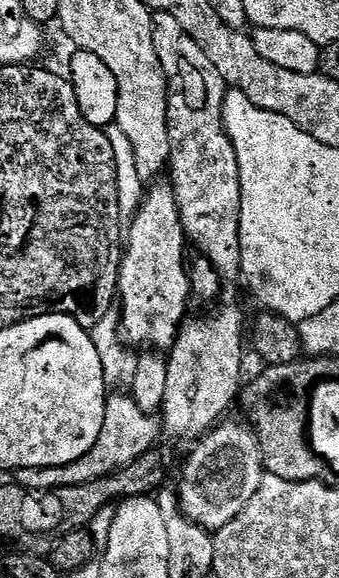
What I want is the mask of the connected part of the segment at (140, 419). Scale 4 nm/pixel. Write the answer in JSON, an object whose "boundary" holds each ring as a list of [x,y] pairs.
{"boundary":[[[107,396],[104,411],[104,427],[100,427],[100,439],[92,443],[92,447],[80,459],[67,465],[51,469],[19,469],[16,473],[17,484],[31,491],[49,491],[63,489],[69,485],[92,483],[110,473],[117,473],[126,465],[131,465],[140,455],[151,452],[155,448],[154,440],[160,437],[160,421],[157,416],[140,411],[133,396]]]}

